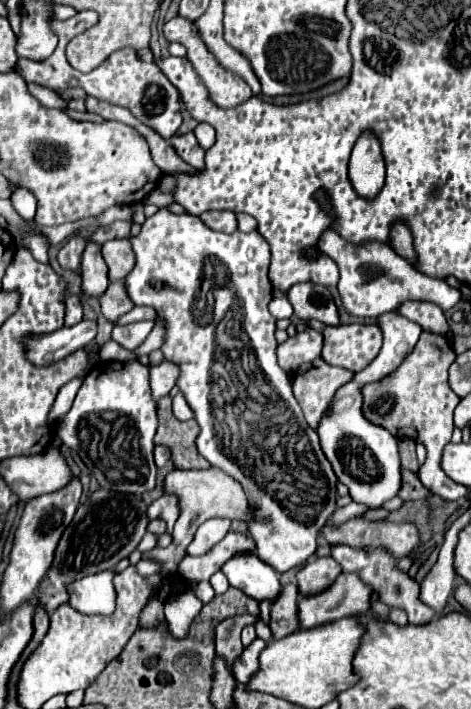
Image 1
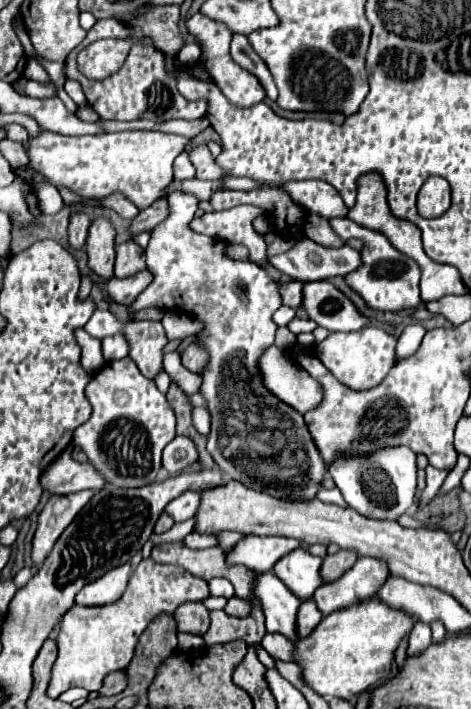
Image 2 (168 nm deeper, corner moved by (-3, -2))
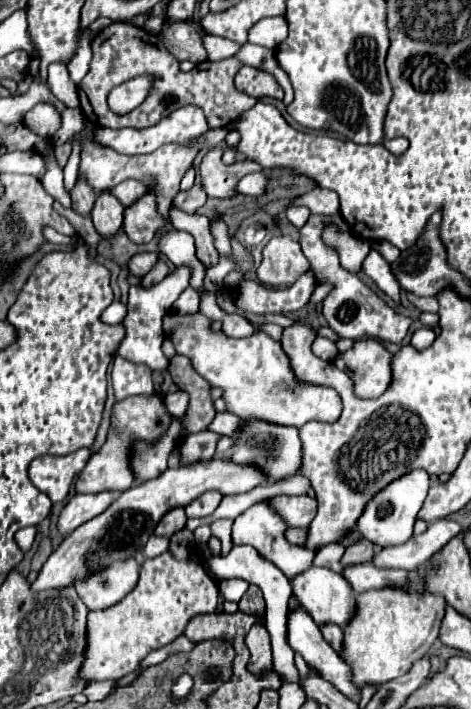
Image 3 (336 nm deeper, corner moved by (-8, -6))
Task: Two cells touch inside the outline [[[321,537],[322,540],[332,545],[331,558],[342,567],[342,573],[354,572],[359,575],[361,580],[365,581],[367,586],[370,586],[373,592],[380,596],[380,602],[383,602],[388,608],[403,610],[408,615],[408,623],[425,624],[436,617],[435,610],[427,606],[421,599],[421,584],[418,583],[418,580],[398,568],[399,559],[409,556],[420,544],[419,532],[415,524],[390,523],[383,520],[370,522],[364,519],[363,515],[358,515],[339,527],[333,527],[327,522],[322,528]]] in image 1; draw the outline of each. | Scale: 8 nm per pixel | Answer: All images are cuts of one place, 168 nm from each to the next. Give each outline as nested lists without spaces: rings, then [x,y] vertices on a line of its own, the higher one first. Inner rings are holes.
[[[358,515],[339,527],[333,527],[327,522],[324,528],[322,528],[321,537],[322,540],[329,542],[330,545],[339,543],[368,549],[377,548],[378,545],[389,547],[390,552],[393,552],[397,559],[409,556],[420,544],[419,532],[415,524],[390,523],[383,520],[370,522],[364,519],[363,515]]]
[[[347,544],[332,545],[331,558],[342,567],[342,573],[356,573],[367,586],[378,594],[380,602],[388,608],[400,608],[408,615],[408,623],[425,624],[433,620],[435,610],[421,599],[421,584],[408,572],[398,568],[399,559],[390,552],[389,547],[378,545],[377,548],[353,547]]]

